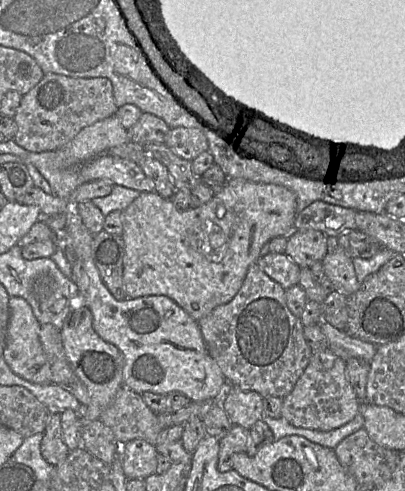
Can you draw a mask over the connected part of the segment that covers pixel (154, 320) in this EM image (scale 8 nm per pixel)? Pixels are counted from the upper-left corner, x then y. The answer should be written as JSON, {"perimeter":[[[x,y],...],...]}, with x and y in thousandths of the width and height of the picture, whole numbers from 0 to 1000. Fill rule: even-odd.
{"perimeter":[[[168,422],[160,487],[180,501],[217,562],[217,587],[200,607],[225,633],[232,674],[304,721],[304,780],[326,796],[417,802],[440,796],[472,819],[528,817],[560,794],[560,776],[516,723],[491,656],[412,603],[370,601],[289,611],[249,568],[230,532],[232,479],[215,466],[190,432]]]}

